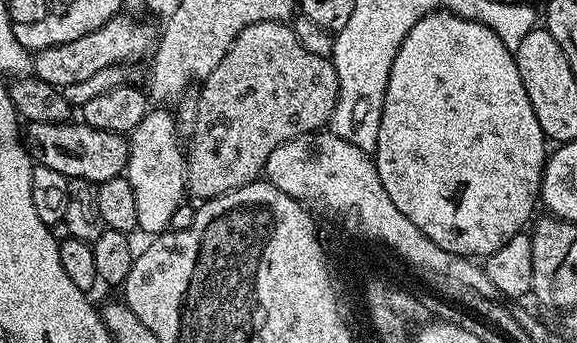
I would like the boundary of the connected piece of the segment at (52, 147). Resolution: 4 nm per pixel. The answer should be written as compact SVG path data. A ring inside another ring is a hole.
M82 121L28 123L26 146L34 153L39 166L55 169L67 179L85 179L97 185L123 175L124 166L128 164L128 139L125 136L94 129Z

